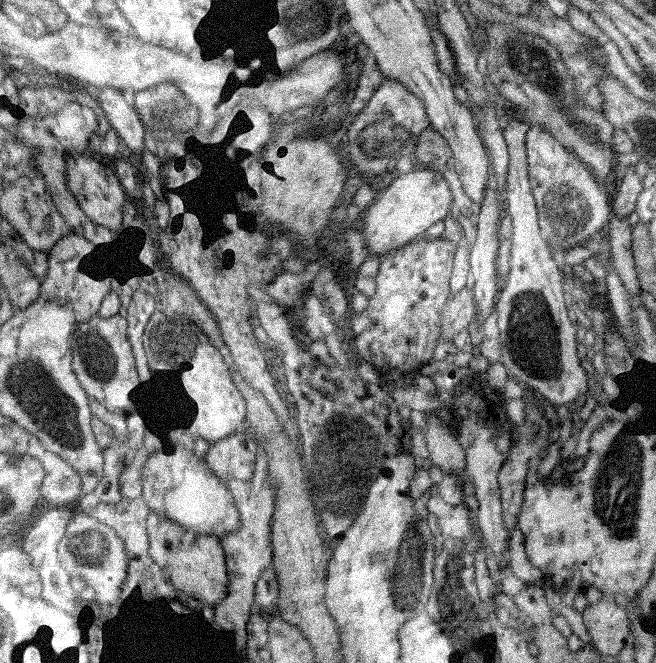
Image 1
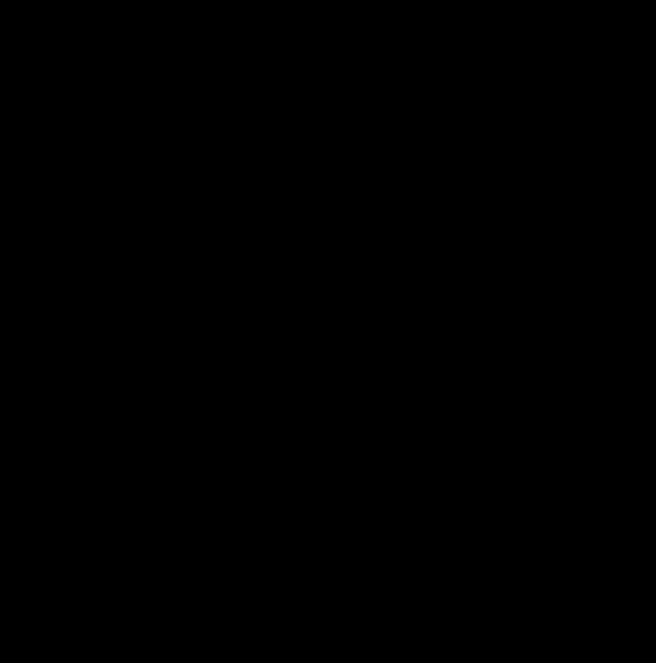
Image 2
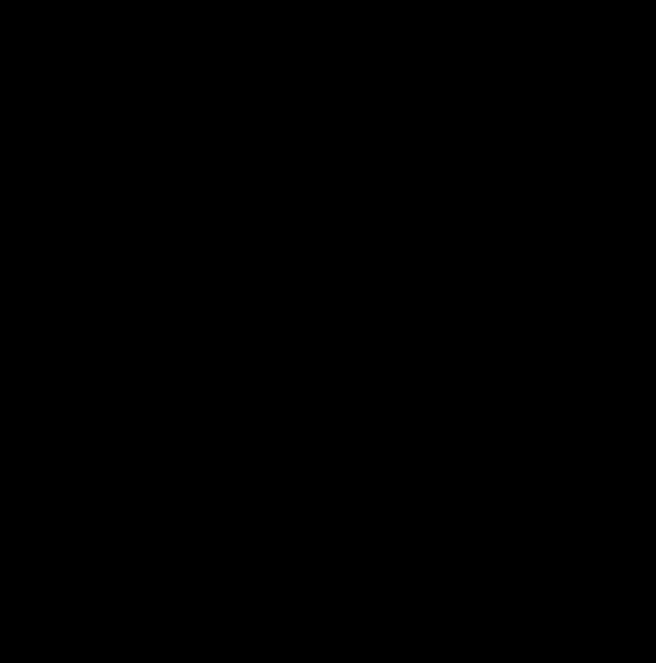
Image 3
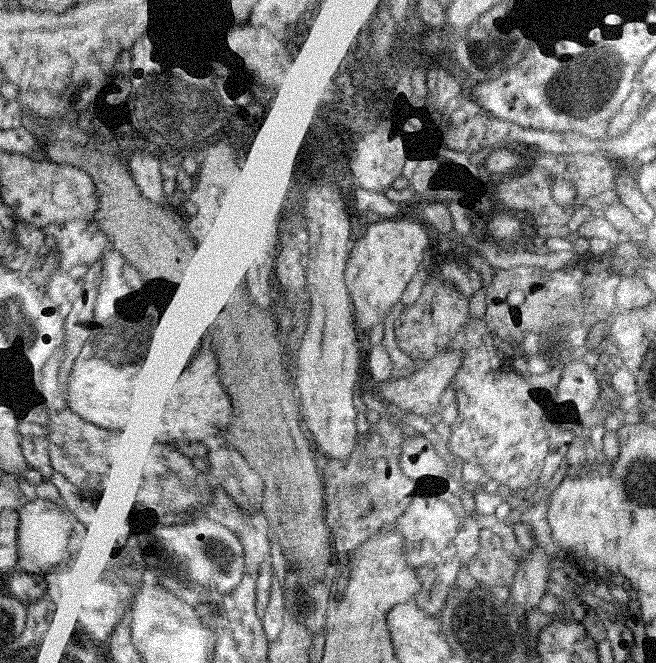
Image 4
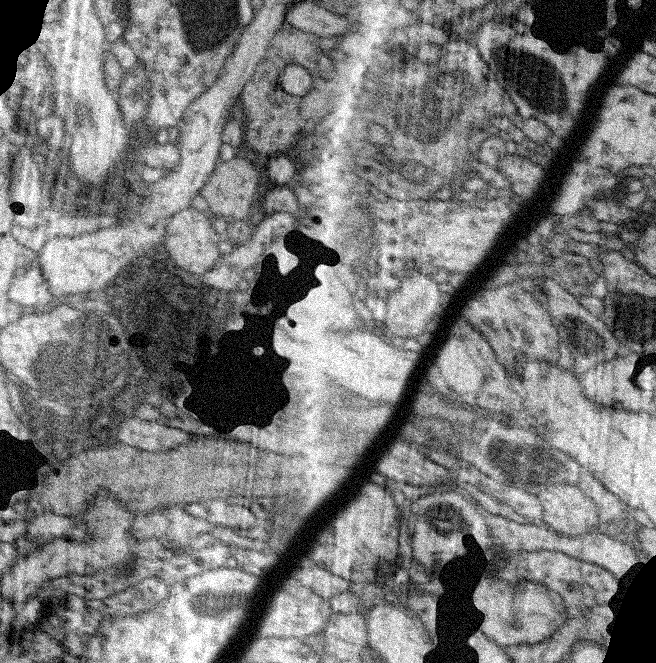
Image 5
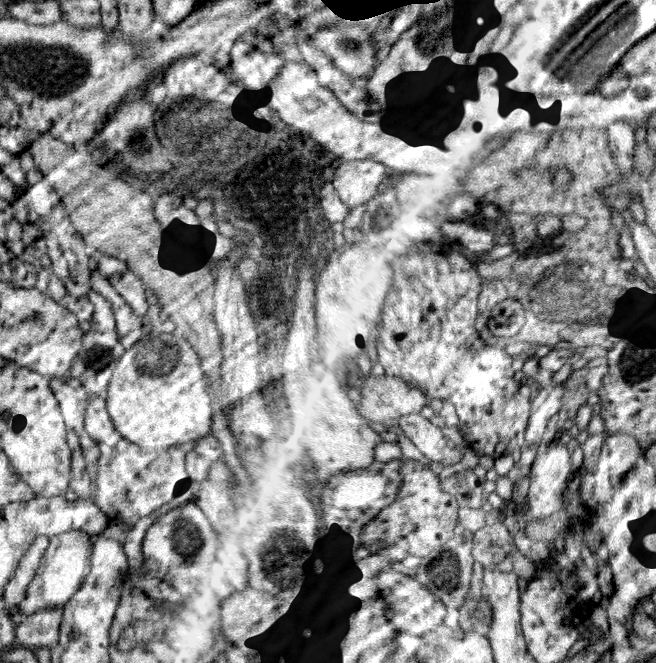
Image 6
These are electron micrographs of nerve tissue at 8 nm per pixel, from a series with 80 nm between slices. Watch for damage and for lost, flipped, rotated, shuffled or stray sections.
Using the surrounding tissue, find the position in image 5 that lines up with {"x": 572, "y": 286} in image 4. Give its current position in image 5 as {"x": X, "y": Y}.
{"x": 397, "y": 109}

